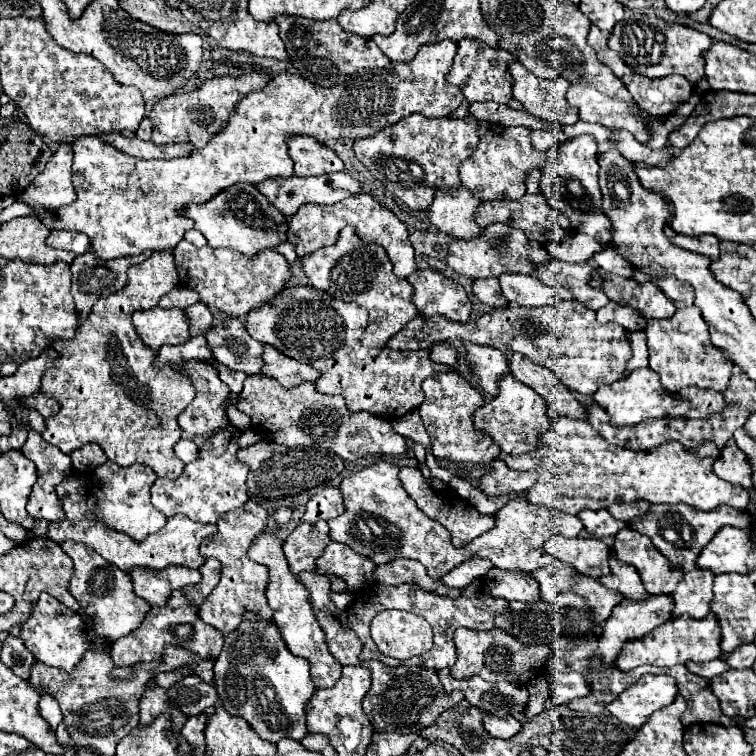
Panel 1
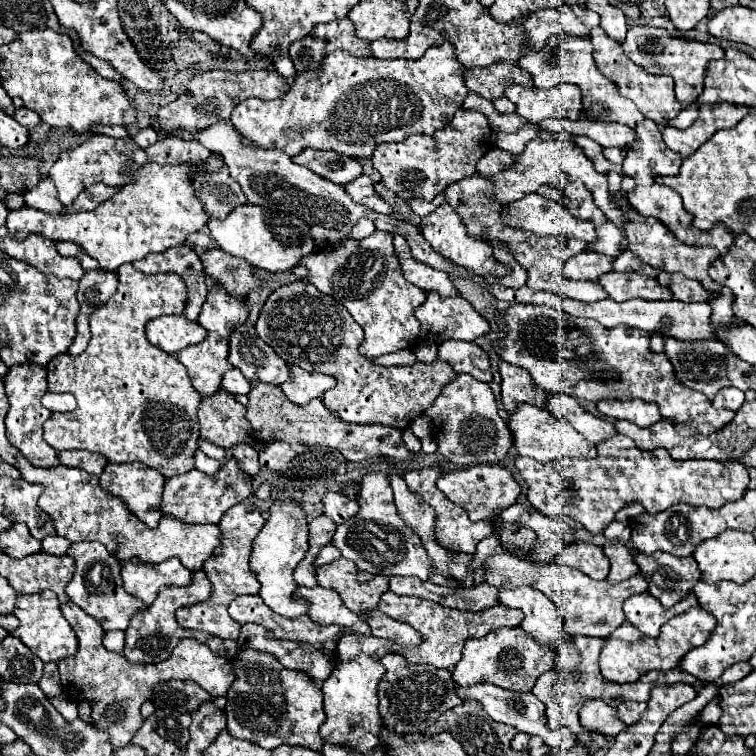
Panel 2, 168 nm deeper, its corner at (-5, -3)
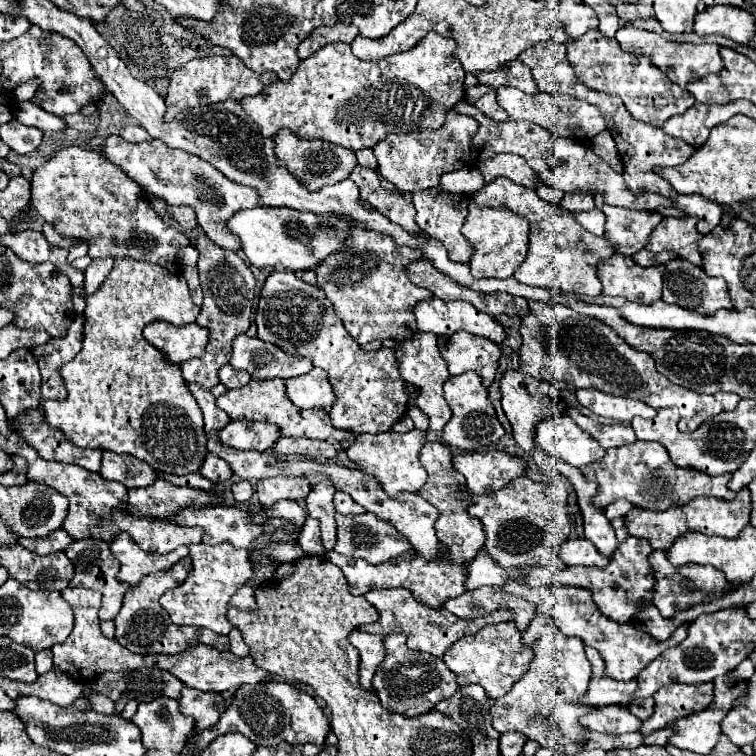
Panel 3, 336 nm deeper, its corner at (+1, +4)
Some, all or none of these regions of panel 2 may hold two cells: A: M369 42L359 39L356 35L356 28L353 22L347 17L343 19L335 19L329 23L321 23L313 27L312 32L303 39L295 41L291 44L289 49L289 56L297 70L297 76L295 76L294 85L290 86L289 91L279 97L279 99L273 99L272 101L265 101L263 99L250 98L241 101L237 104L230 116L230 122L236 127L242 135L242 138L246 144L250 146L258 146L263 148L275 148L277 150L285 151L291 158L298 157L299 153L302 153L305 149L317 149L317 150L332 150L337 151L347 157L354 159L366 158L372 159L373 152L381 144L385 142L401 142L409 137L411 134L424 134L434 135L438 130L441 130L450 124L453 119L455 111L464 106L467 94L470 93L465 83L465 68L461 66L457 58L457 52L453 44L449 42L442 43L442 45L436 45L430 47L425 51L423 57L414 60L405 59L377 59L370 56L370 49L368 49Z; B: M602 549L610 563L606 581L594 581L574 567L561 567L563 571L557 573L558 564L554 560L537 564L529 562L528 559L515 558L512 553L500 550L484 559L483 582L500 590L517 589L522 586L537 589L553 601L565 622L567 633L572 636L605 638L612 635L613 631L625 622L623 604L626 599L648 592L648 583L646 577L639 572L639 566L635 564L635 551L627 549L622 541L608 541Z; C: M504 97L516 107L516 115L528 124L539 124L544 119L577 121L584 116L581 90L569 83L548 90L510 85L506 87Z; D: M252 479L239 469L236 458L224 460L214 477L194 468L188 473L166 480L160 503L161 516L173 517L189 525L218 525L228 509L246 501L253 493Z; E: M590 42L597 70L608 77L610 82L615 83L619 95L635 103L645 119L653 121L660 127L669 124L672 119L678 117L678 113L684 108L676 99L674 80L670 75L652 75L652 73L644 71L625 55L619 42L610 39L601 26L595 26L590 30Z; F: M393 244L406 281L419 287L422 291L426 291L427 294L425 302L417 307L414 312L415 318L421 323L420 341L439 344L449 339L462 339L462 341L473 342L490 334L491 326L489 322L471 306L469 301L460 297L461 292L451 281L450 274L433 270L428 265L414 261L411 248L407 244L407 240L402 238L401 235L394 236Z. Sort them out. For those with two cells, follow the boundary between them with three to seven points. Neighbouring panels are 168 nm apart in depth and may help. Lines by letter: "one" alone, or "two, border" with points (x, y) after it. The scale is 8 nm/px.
A: two, border (369, 56), (358, 57), (355, 54), (340, 49), (329, 53), (317, 67), (297, 72)
B: two, border (639, 573), (637, 572), (631, 577), (614, 583), (606, 581)
C: one
D: one
E: one
F: two, border (426, 292), (434, 291), (443, 297), (459, 297)

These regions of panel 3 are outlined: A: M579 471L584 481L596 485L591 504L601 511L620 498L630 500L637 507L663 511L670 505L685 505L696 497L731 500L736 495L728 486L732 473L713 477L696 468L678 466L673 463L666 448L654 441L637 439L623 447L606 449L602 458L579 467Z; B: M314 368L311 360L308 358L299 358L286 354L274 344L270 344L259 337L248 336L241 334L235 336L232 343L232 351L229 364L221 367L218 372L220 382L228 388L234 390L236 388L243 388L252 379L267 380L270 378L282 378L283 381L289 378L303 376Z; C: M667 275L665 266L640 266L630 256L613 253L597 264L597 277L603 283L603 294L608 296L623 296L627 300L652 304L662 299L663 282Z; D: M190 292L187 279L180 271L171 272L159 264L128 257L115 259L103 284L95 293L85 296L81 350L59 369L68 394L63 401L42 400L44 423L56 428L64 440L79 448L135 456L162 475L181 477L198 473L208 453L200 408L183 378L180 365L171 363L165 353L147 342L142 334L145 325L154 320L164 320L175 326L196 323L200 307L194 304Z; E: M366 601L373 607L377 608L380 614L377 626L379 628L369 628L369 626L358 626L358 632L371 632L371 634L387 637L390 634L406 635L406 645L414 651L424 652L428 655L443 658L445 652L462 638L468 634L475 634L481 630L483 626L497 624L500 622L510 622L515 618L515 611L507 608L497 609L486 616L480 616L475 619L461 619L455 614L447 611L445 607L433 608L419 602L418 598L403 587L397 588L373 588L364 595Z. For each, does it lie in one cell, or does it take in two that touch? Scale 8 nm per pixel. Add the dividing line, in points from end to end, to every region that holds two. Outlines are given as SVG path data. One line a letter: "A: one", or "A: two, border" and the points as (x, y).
A: one
B: two, border (229, 363), (235, 369), (245, 371), (251, 379)
C: one
D: one
E: one

